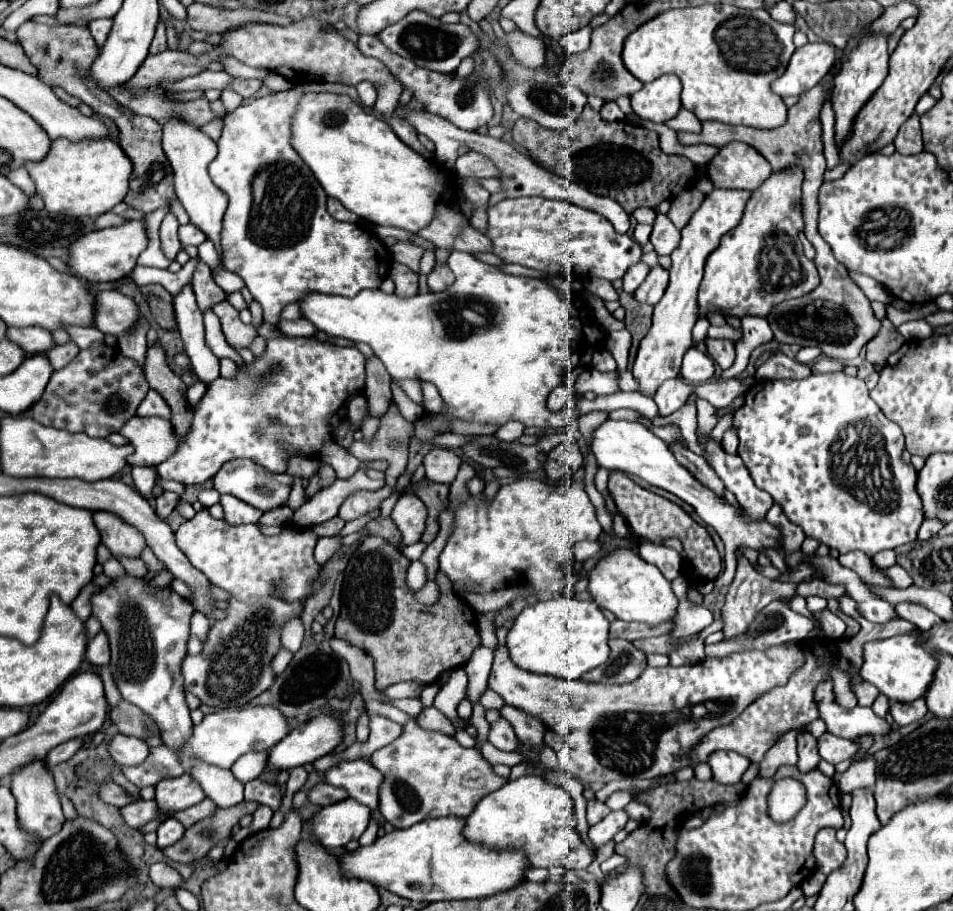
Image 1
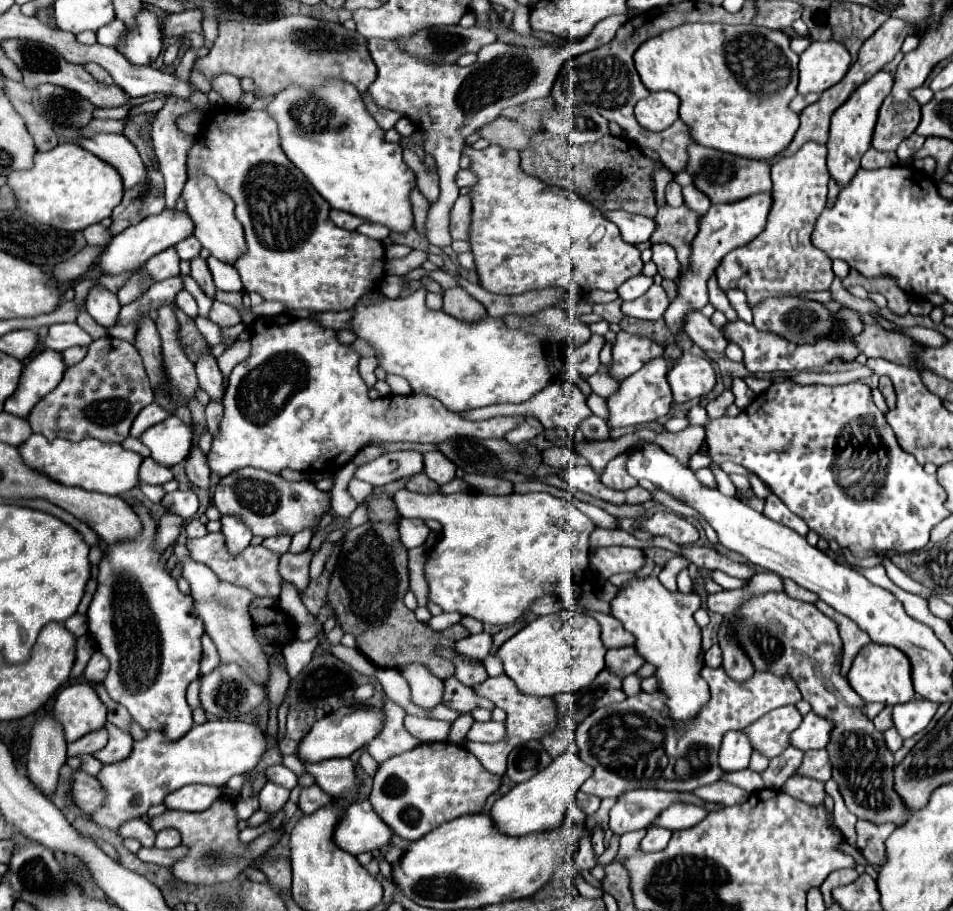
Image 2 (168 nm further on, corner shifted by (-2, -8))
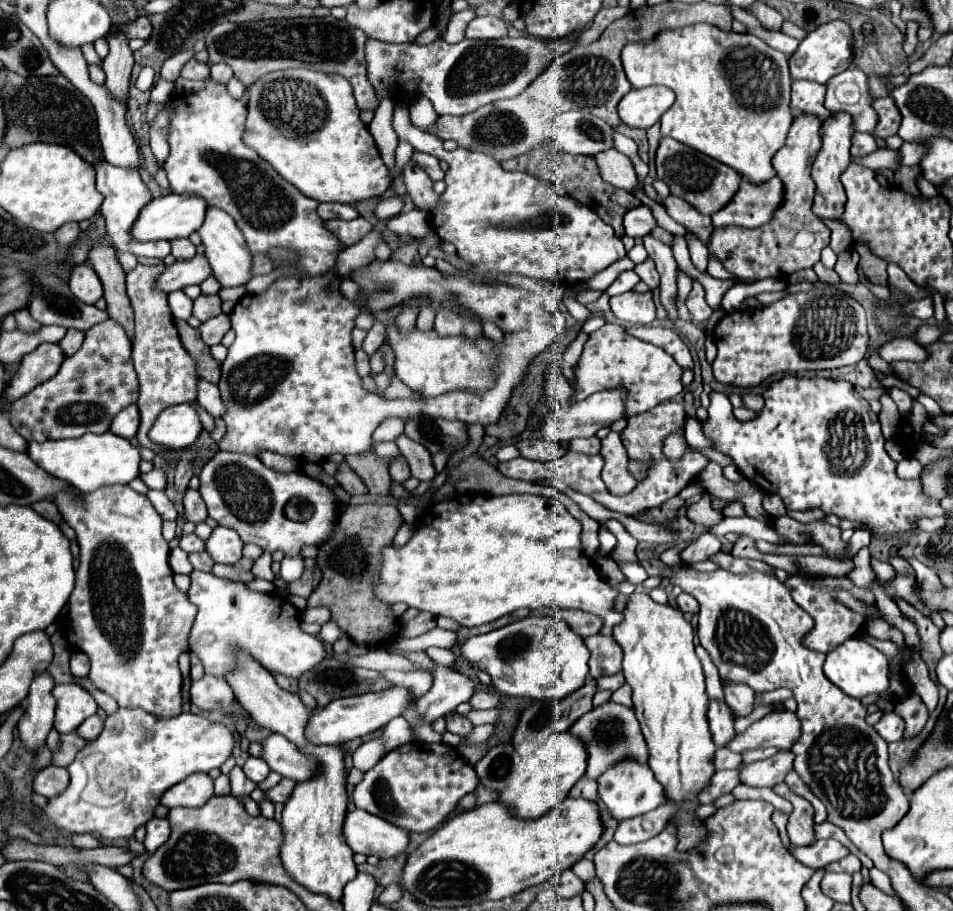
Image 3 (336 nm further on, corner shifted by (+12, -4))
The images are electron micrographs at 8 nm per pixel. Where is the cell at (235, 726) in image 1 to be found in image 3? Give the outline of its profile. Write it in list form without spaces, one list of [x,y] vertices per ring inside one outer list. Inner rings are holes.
[[[118,709],[104,721],[104,731],[96,741],[90,741],[76,759],[68,765],[70,785],[64,793],[50,799],[44,809],[46,817],[68,833],[98,833],[104,839],[126,839],[134,835],[138,825],[154,817],[154,807],[172,785],[184,781],[192,773],[208,773],[220,765],[234,751],[234,735],[224,723],[212,723],[194,713],[180,713],[172,719],[158,719],[142,709]]]

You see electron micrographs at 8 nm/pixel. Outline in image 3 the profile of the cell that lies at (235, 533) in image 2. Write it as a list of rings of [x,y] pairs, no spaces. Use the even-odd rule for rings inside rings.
[[[218,525],[206,541],[206,551],[216,563],[234,565],[234,561],[242,557],[242,539],[238,537],[238,533],[234,533],[234,529]]]

